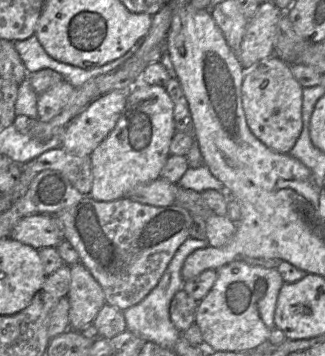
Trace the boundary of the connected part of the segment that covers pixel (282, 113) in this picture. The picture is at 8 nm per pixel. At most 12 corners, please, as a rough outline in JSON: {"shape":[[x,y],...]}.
{"shape":[[276,56],[245,72],[247,125],[288,155],[302,132],[303,88]]}

